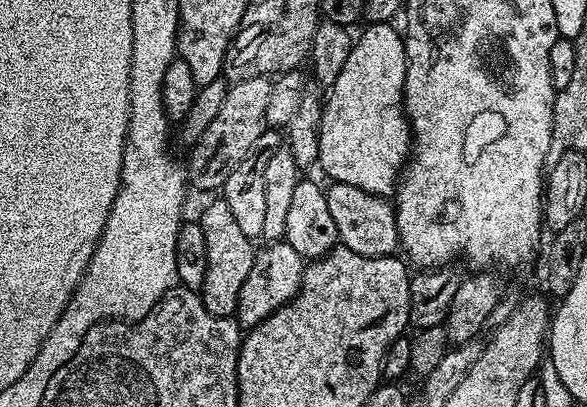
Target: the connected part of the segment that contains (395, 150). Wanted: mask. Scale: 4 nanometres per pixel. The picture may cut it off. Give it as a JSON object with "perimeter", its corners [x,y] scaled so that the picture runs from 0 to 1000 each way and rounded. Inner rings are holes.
{"perimeter":[[[641,54],[624,64],[625,74],[617,86],[603,93],[603,113],[593,130],[593,147],[586,155],[586,167],[579,174],[569,201],[560,214],[559,238],[554,243],[550,265],[550,292],[545,295],[543,319],[543,378],[540,405],[549,405],[549,418],[557,428],[557,440],[571,447],[584,447],[586,452],[606,452],[606,462],[620,462],[624,472],[635,477],[649,477],[664,482],[673,474],[675,459],[681,445],[681,430],[687,425],[688,410],[693,405],[698,371],[702,366],[702,332],[698,327],[698,295],[692,285],[692,265],[688,258],[688,233],[692,229],[692,108],[683,81],[678,84],[670,74],[671,64],[663,54]]]}

